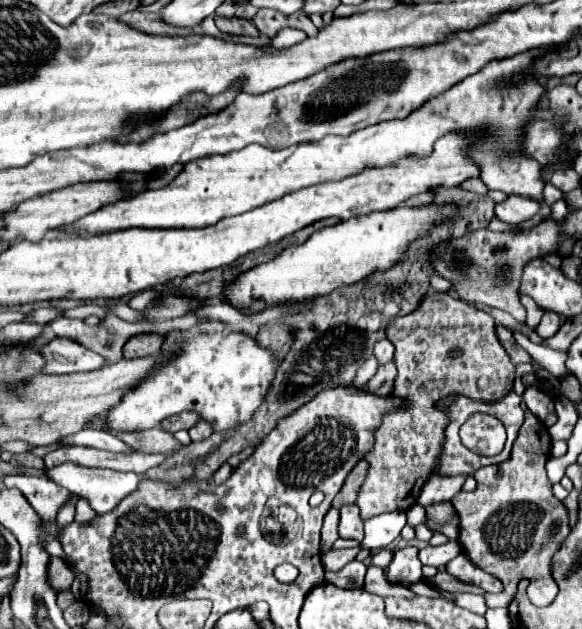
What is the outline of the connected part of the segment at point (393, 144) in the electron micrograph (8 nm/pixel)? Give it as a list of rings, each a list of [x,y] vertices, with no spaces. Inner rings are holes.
[[[528,50],[526,54],[516,54],[514,58],[506,58],[502,62],[488,62],[482,70],[478,70],[478,74],[464,78],[458,86],[446,90],[446,94],[430,98],[430,102],[424,102],[406,118],[380,122],[346,138],[326,136],[318,142],[298,144],[284,150],[250,144],[226,156],[210,156],[188,162],[166,188],[144,190],[134,198],[126,198],[126,202],[118,202],[118,206],[104,206],[102,210],[56,230],[72,232],[76,236],[96,236],[126,228],[202,228],[218,222],[220,218],[248,212],[306,186],[342,180],[370,166],[394,164],[404,156],[426,156],[434,150],[434,142],[442,138],[442,134],[450,132],[462,132],[474,138],[470,158],[478,162],[480,180],[488,188],[542,202],[542,168],[538,162],[522,158],[522,138],[526,126],[536,120],[534,110],[548,92],[546,82],[538,82],[538,78],[522,78],[522,82],[514,82],[514,86],[506,86],[506,90],[498,90],[498,86],[494,86],[494,82],[506,80],[510,74],[518,74],[518,70],[526,70],[526,66],[530,66],[530,58],[538,58],[538,54],[542,54],[542,50]]]

